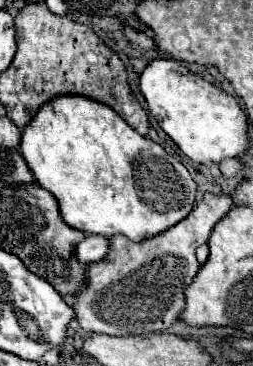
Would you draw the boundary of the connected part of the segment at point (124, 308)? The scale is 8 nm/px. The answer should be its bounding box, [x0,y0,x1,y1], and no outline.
[75,193,233,335]

